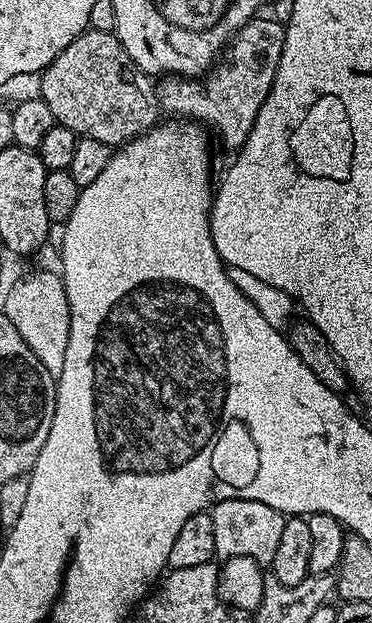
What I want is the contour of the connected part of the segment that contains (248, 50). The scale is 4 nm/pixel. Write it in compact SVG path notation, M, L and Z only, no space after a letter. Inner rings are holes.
M262 19L249 20L234 35L221 59L201 79L179 78L171 75L161 77L154 85L154 93L161 111L174 112L170 114L178 118L189 118L205 126L213 135L214 132L218 135L219 142L226 148L231 150L242 148L252 130L252 124L256 122L256 114L260 114L260 106L264 106L264 98L268 98L268 90L272 90L272 82L276 78L276 70L280 66L280 58L284 50L285 27L279 21L277 24L274 20Z

